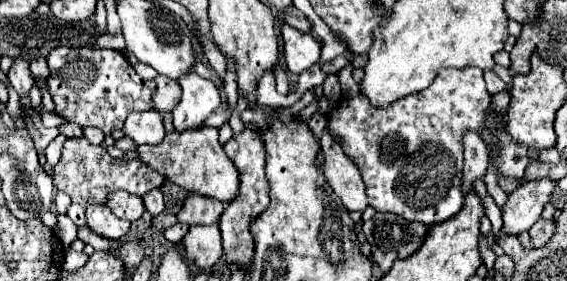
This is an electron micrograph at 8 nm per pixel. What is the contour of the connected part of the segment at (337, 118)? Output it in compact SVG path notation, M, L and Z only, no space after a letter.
M441 69L439 75L433 79L433 83L427 89L399 99L389 109L373 109L369 105L369 101L349 101L347 105L339 105L335 109L335 115L329 117L327 129L331 131L331 135L339 135L343 139L341 147L343 147L345 155L359 167L359 171L363 175L363 181L367 185L367 197L369 197L371 207L375 207L377 211L383 211L383 213L401 215L407 221L421 221L421 223L427 223L427 225L437 225L437 223L449 221L451 217L455 217L463 209L463 195L459 191L459 181L461 181L461 171L463 171L463 141L461 139L467 131L477 131L479 133L483 129L483 115L487 113L489 103L491 103L491 95L485 89L483 69Z

